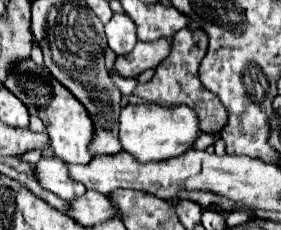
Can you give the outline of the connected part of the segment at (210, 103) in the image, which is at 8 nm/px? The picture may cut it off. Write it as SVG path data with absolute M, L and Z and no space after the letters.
M181 28L179 32L175 32L173 40L171 40L171 52L169 56L157 66L155 76L147 82L147 84L139 84L135 88L135 96L141 98L143 102L169 102L169 104L187 104L191 106L197 116L199 116L199 126L201 132L221 132L223 126L227 124L227 108L223 106L223 102L209 92L207 88L203 88L203 84L199 82L199 62L203 60L207 52L207 34L201 28Z

